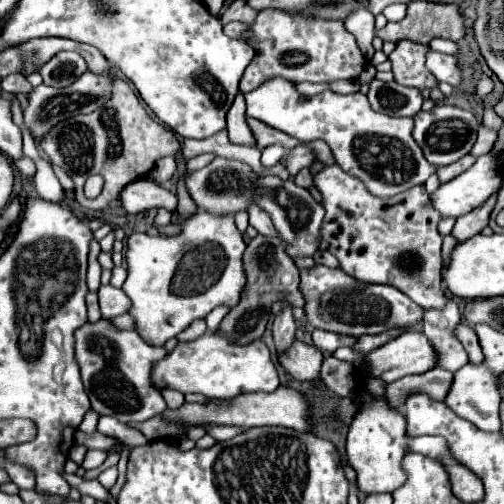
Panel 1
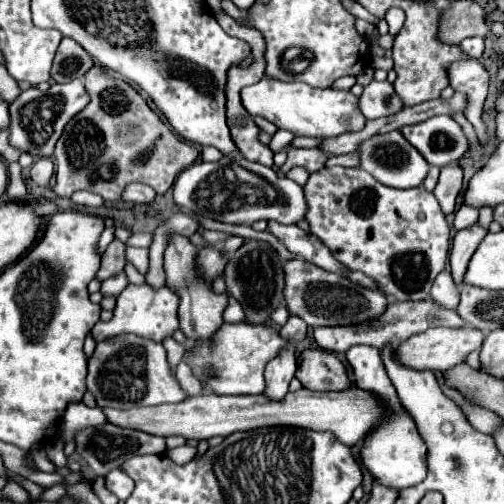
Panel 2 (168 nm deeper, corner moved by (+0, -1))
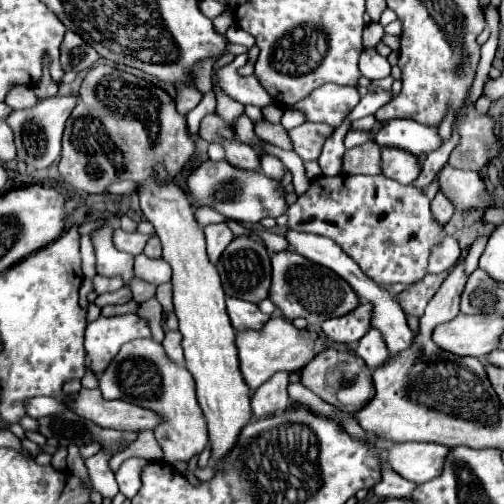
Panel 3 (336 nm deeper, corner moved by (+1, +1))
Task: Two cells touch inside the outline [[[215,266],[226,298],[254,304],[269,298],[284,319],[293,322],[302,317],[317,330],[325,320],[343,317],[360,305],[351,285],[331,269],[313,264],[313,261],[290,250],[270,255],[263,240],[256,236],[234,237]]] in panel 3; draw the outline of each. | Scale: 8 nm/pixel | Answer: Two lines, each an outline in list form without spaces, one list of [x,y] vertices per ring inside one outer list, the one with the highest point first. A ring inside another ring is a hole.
[[[236,236],[225,248],[217,264],[226,298],[237,298],[258,304],[269,297],[272,282],[272,256],[263,240],[256,236]]]
[[[290,250],[271,256],[272,282],[268,298],[284,319],[293,322],[294,319],[302,317],[308,325],[318,330],[325,320],[343,317],[360,305],[359,297],[351,285],[331,269],[313,264],[313,261]]]

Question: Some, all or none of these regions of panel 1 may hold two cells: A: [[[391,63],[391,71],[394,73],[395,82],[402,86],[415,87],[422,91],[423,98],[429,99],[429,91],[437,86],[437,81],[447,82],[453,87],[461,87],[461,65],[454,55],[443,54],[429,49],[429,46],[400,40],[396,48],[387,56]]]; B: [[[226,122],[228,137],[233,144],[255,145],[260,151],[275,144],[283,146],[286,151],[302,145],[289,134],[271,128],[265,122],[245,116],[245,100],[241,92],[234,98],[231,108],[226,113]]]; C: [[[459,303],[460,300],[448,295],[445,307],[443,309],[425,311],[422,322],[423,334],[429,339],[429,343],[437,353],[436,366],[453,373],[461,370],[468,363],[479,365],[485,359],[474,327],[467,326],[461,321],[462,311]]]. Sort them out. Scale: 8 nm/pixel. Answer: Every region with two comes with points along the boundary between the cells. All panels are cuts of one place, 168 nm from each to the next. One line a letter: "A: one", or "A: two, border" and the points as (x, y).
A: two, border (428, 48), (425, 52), (424, 64), (437, 80)
B: two, border (247, 117), (246, 122), (253, 135), (255, 144)
C: two, border (461, 322), (454, 328), (454, 335), (463, 345), (469, 362)

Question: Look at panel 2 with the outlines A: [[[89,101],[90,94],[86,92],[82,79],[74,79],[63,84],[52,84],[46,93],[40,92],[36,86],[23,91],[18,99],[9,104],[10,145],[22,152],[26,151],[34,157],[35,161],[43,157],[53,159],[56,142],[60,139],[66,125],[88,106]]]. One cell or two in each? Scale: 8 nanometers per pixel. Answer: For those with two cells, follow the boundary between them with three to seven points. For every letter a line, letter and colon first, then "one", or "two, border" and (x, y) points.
A: one

